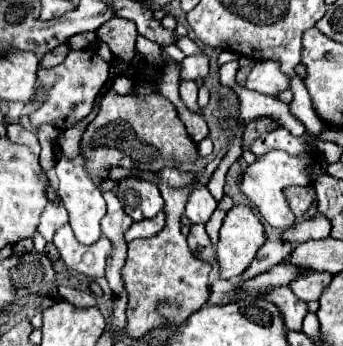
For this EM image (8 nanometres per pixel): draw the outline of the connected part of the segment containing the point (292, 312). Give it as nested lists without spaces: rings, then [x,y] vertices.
[[[288,286],[282,288],[274,288],[270,292],[266,292],[266,296],[260,296],[272,304],[276,304],[284,316],[286,328],[288,330],[302,330],[302,320],[308,312],[308,306],[304,300],[300,300],[294,292],[290,292]]]

